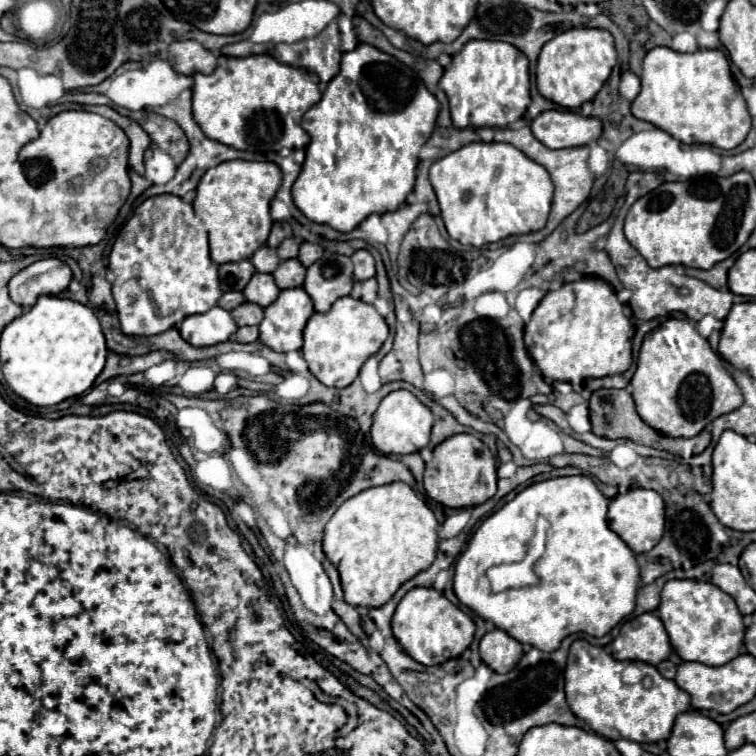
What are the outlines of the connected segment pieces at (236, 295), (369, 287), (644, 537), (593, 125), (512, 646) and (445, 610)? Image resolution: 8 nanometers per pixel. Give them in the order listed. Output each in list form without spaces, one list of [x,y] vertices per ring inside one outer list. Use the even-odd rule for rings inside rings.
[[[229,291],[229,293],[223,293],[223,295],[221,295],[219,305],[221,305],[223,309],[231,311],[231,309],[235,309],[239,303],[243,303],[243,301],[245,301],[243,293],[239,293],[239,291]]]
[[[373,277],[365,279],[365,281],[355,281],[351,297],[361,299],[365,303],[373,303],[377,299],[377,281]]]
[[[633,489],[625,495],[617,495],[611,499],[609,505],[609,515],[607,515],[607,523],[609,529],[615,531],[633,553],[645,553],[651,551],[665,529],[665,505],[663,499],[657,491],[649,491],[649,489]]]
[[[543,111],[531,121],[531,131],[533,135],[549,149],[563,149],[563,147],[579,147],[579,145],[589,145],[599,137],[599,119],[593,117],[581,117],[571,111]]]
[[[493,629],[483,635],[479,643],[481,659],[497,673],[507,673],[515,667],[523,655],[523,647],[519,641],[511,639],[505,631]]]
[[[415,587],[399,601],[391,629],[405,653],[425,667],[441,665],[449,659],[459,657],[471,645],[475,635],[473,619],[431,587]]]

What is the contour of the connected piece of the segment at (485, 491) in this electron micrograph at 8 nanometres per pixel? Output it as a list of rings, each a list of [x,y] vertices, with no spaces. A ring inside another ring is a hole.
[[[461,433],[445,439],[433,449],[433,459],[427,463],[425,491],[433,501],[453,509],[475,507],[489,501],[497,491],[497,465],[493,453],[475,435]]]

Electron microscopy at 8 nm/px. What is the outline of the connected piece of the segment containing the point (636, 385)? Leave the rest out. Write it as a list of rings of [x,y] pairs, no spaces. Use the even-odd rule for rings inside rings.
[[[667,319],[661,327],[645,335],[639,353],[637,371],[631,379],[631,385],[633,385],[635,407],[641,419],[647,425],[655,427],[655,431],[659,431],[661,435],[671,435],[671,437],[695,437],[705,429],[705,425],[715,421],[719,415],[731,413],[743,403],[741,391],[733,381],[733,377],[723,367],[721,357],[711,349],[709,341],[701,337],[697,329],[685,319]]]

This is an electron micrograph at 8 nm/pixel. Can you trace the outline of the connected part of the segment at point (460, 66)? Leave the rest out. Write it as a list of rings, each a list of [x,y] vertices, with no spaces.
[[[469,41],[457,55],[451,67],[445,69],[439,87],[447,93],[453,125],[463,127],[501,127],[521,119],[529,97],[529,63],[527,57],[503,41]]]

